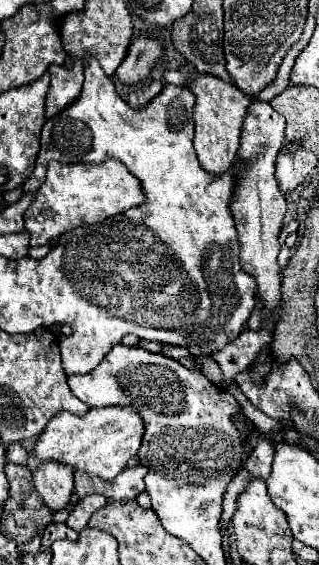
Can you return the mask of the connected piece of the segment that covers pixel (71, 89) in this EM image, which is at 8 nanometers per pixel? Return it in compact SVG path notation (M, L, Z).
M80 61L74 63L72 69L62 65L52 65L50 73L50 89L46 95L46 117L58 115L66 105L70 105L82 91L84 81L84 65Z

